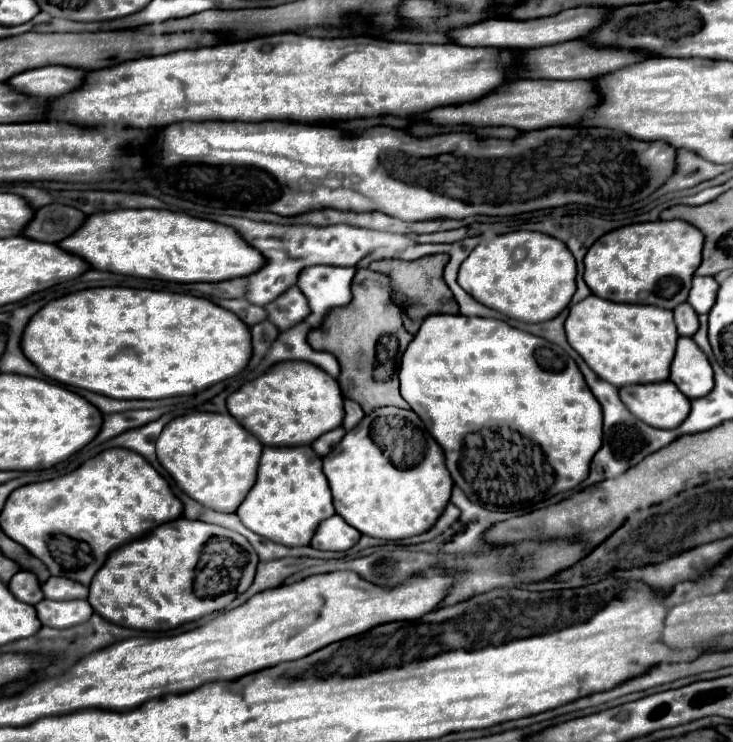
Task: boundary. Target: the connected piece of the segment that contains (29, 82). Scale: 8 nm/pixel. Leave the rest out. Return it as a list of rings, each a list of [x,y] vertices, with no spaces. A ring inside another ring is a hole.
[[[49,65],[41,69],[31,69],[25,73],[15,75],[15,79],[9,79],[11,87],[19,87],[23,95],[31,97],[57,97],[63,93],[73,91],[79,81],[83,79],[81,69],[61,67],[61,65]]]

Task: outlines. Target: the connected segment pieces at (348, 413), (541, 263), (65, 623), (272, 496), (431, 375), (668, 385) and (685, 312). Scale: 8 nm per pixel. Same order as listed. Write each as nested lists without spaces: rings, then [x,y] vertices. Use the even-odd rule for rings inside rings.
[[[345,401],[345,421],[343,421],[343,429],[351,431],[353,427],[359,425],[359,421],[363,419],[363,409],[355,403],[355,401]]]
[[[513,231],[493,237],[487,249],[475,247],[463,261],[457,281],[485,307],[525,323],[541,323],[569,307],[575,293],[575,259],[567,245],[555,237],[537,231]]]
[[[43,599],[41,603],[35,605],[35,609],[39,621],[45,627],[53,629],[67,629],[73,625],[81,625],[93,615],[93,609],[85,599],[75,599],[75,601]]]
[[[265,447],[257,481],[237,509],[241,523],[253,533],[285,547],[309,545],[315,527],[335,515],[331,489],[321,469],[321,459],[311,447]]]
[[[431,315],[423,321],[421,329],[417,331],[415,339],[409,343],[407,351],[401,357],[401,369],[399,369],[399,381],[401,381],[401,395],[411,405],[411,409],[421,417],[433,439],[443,447],[447,469],[455,481],[457,487],[463,489],[463,493],[477,505],[483,505],[491,511],[507,511],[507,509],[519,509],[519,507],[531,507],[539,501],[545,501],[557,493],[575,489],[581,481],[587,479],[587,471],[591,465],[591,459],[595,451],[601,447],[601,433],[603,433],[603,413],[599,407],[599,401],[595,395],[591,395],[591,389],[587,387],[579,367],[575,361],[557,345],[535,337],[531,333],[519,331],[509,327],[505,321],[499,319],[483,319],[483,317],[463,317],[463,315]]]
[[[671,381],[627,385],[619,395],[637,419],[657,429],[679,427],[691,411],[691,401]]]
[[[681,303],[679,307],[675,307],[675,325],[681,337],[693,337],[699,329],[699,319],[695,309],[689,303]]]

